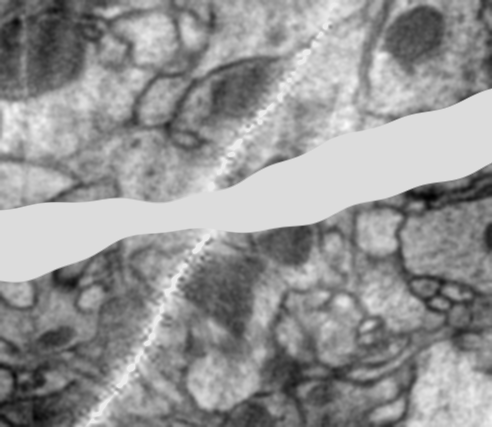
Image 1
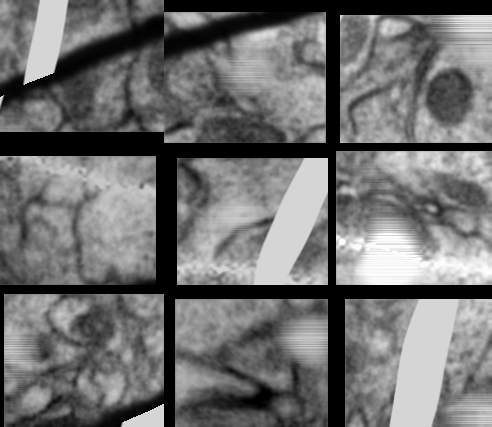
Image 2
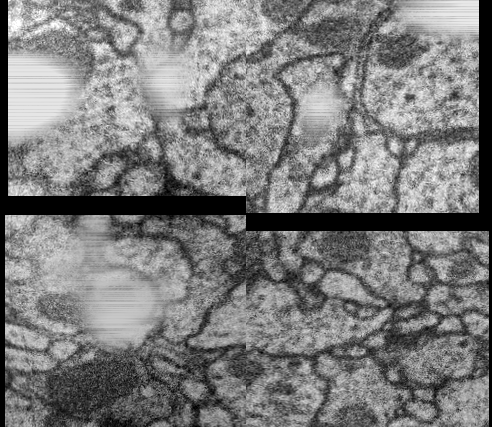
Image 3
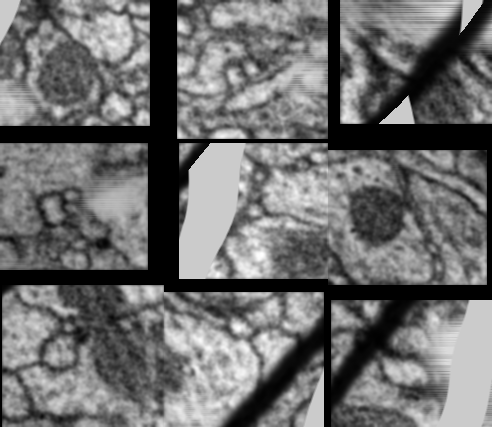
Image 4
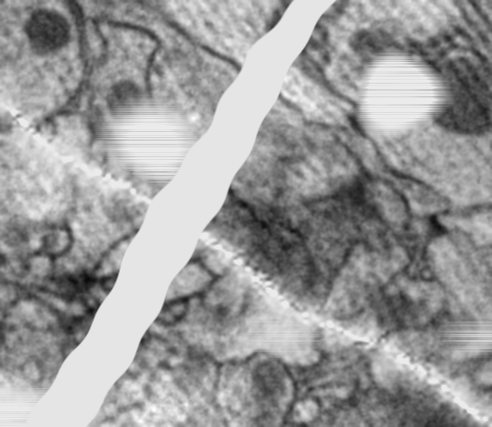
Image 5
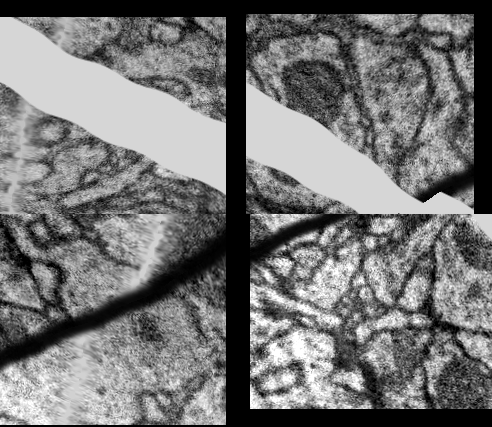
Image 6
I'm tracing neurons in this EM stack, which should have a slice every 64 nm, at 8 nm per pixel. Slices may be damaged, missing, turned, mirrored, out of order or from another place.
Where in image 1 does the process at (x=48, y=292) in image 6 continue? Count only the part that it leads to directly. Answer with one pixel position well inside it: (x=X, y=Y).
(x=193, y=35)

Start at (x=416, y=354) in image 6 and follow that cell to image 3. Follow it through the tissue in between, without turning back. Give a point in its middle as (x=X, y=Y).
(x=359, y=400)

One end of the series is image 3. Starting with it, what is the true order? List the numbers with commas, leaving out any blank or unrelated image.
3, 5, 2, 1, 4, 6

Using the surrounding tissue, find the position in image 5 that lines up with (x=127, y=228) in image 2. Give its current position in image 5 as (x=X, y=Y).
(x=29, y=183)

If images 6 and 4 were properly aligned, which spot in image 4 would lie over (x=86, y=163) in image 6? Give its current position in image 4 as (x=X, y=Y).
(x=235, y=62)

